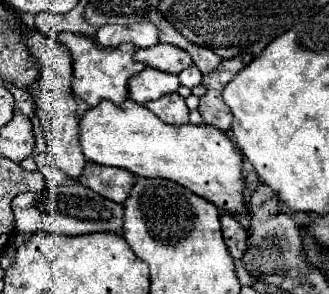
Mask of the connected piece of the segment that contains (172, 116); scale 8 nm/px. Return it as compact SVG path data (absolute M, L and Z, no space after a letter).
M178 92L166 94L144 106L166 124L188 124L188 108L186 108L184 98Z

